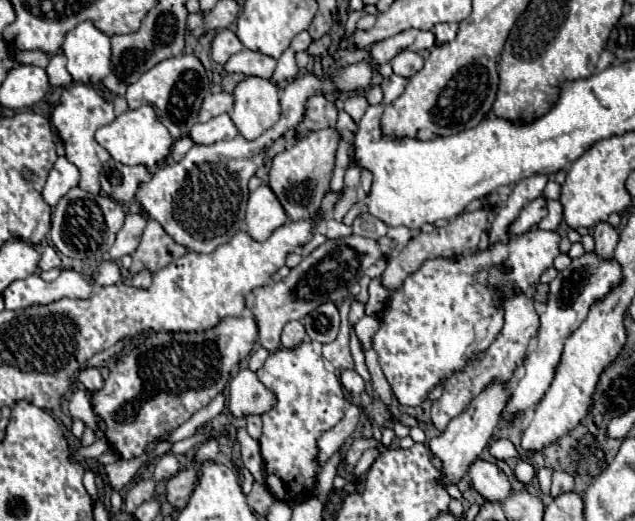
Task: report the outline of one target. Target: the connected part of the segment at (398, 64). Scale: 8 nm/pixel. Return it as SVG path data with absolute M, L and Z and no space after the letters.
M405 51L405 53L399 53L393 61L391 61L391 67L393 67L393 73L399 75L399 77L413 77L417 71L421 71L423 67L423 57L419 53L413 53L413 51Z

